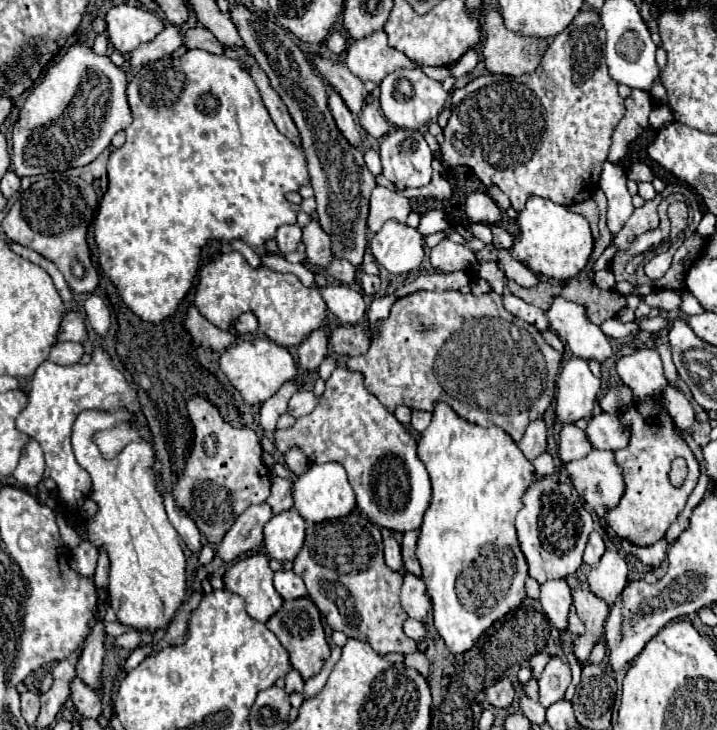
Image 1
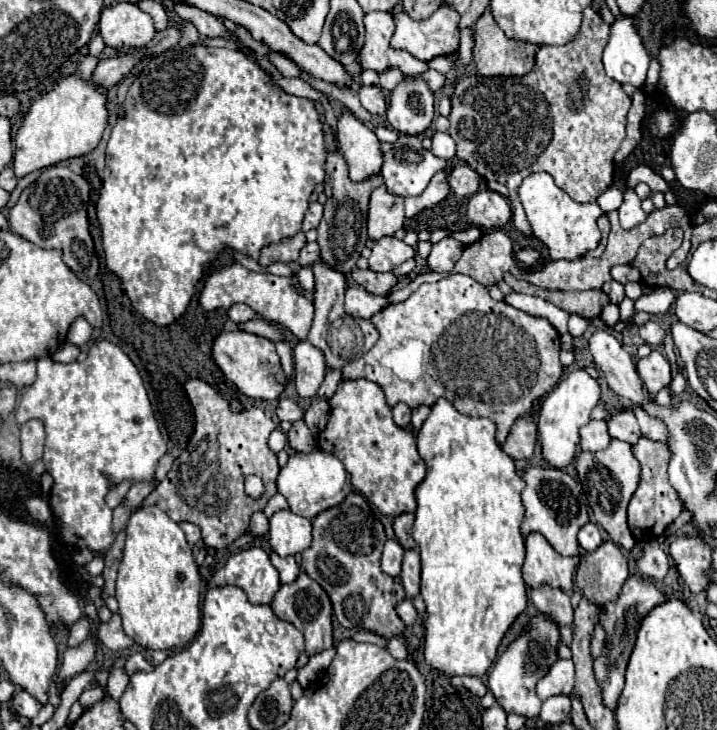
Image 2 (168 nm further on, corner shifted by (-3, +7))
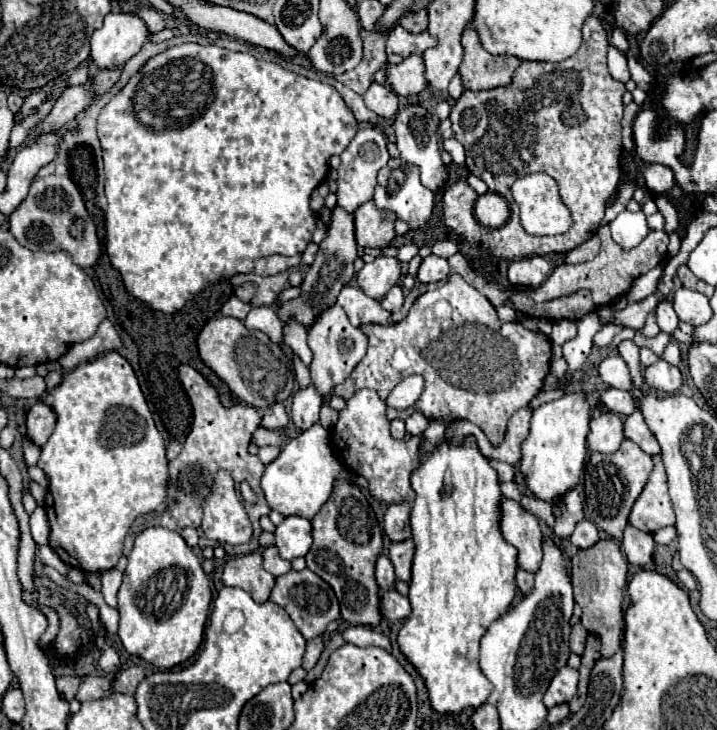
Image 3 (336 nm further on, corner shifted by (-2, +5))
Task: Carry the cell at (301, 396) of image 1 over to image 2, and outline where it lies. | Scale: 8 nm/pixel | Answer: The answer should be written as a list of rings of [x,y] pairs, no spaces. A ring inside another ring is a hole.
[[[282,398],[278,402],[278,408],[276,408],[276,416],[280,420],[288,420],[288,422],[296,422],[302,418],[302,410],[298,408],[298,404],[294,400],[288,400],[288,398]]]

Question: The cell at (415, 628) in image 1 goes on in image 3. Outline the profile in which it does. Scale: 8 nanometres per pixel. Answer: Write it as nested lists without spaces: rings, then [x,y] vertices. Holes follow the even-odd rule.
[[[389,590],[381,598],[381,612],[387,620],[407,620],[411,614],[411,604],[397,590]]]

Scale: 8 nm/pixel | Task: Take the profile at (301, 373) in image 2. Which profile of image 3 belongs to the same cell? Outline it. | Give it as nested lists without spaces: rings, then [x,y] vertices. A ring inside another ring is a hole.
[[[313,382],[307,388],[299,388],[293,394],[293,408],[291,408],[291,420],[295,422],[295,426],[299,426],[301,430],[307,430],[313,422],[317,422],[323,402],[325,400],[317,392]]]

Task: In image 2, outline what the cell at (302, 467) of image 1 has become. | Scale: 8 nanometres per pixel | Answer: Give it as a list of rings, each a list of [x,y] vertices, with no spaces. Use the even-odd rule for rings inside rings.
[[[302,420],[292,422],[292,428],[288,430],[286,436],[288,436],[290,446],[292,446],[294,450],[298,450],[298,452],[312,452],[312,450],[316,450],[316,446],[318,446],[316,436],[308,430],[308,426],[306,426]]]

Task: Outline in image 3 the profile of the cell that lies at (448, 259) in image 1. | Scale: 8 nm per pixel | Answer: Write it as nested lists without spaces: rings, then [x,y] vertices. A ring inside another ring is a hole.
[[[435,254],[423,258],[419,272],[417,272],[417,278],[421,282],[441,282],[447,276],[449,276],[449,262],[441,256],[435,256]]]

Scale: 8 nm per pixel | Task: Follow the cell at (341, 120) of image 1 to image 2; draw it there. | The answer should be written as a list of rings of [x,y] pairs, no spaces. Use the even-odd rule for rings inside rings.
[[[342,112],[338,118],[338,148],[346,160],[350,180],[362,182],[380,172],[384,162],[380,140],[350,112]]]

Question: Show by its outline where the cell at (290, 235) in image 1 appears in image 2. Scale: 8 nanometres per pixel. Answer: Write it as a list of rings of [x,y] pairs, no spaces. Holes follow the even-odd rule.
[[[300,232],[290,240],[284,240],[280,244],[270,244],[270,246],[262,248],[258,264],[262,268],[266,268],[266,266],[270,266],[270,262],[286,262],[286,264],[296,262],[298,254],[304,246],[306,246],[306,238],[304,238],[304,232]]]

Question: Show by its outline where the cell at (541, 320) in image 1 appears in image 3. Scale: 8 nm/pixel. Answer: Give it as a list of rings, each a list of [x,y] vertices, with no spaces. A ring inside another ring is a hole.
[[[562,319],[561,322],[553,322],[552,332],[551,332],[551,341],[555,344],[562,346],[577,336],[577,322],[573,320]]]

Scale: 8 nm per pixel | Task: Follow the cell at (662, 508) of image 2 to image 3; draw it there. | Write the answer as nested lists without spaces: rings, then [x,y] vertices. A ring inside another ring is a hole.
[[[655,454],[651,458],[653,458],[653,472],[629,514],[629,524],[649,534],[663,526],[675,524],[675,512],[671,498],[667,494],[667,478],[661,456]]]

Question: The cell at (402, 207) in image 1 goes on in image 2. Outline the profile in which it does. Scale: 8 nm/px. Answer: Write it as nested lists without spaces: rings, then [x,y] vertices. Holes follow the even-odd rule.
[[[384,186],[374,188],[368,208],[368,238],[392,236],[404,226],[404,198],[390,194]]]

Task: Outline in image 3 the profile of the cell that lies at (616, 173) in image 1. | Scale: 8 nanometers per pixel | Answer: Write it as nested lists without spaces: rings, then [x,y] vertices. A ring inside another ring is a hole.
[[[623,210],[613,222],[609,222],[609,228],[611,228],[613,240],[627,250],[637,246],[649,232],[647,216],[643,214],[643,210],[639,210],[639,212]]]

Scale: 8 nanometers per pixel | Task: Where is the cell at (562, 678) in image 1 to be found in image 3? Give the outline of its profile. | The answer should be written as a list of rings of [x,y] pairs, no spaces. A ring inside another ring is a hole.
[[[563,666],[557,672],[557,676],[551,680],[551,684],[549,684],[549,688],[543,696],[545,706],[551,708],[551,706],[557,706],[557,704],[569,702],[577,692],[577,682],[579,682],[579,672],[575,668]]]

